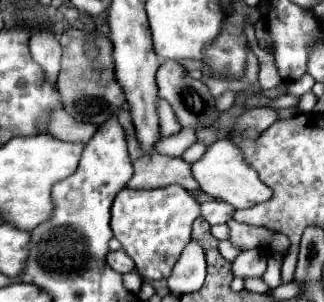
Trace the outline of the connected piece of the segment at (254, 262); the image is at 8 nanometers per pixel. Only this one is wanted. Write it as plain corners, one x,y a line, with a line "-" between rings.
246,249
232,261
232,273
238,277
262,277
266,271
266,257
262,249

